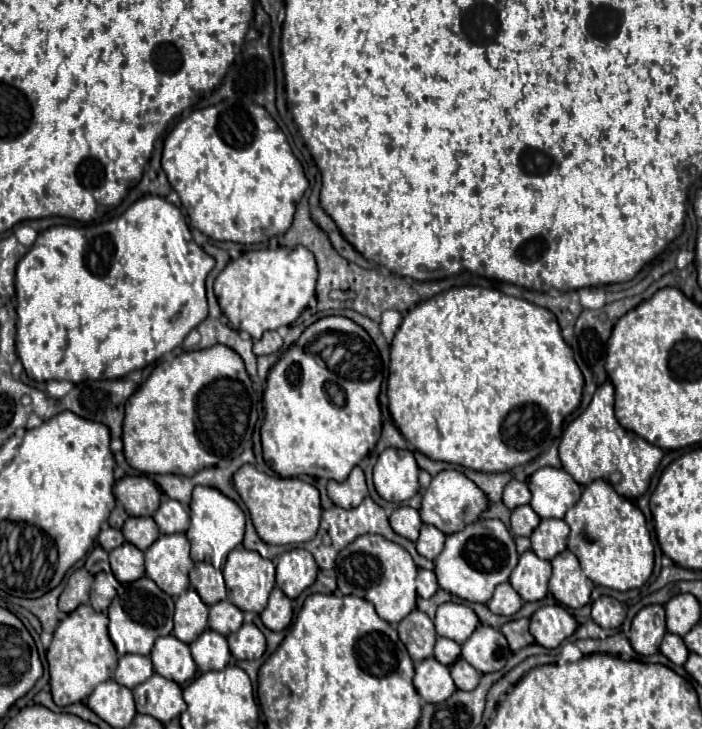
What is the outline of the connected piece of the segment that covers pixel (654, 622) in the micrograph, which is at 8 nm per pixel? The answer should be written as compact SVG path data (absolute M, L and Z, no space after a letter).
M650 604L644 606L634 616L632 630L630 630L630 644L640 656L650 656L658 652L664 634L666 634L664 606Z

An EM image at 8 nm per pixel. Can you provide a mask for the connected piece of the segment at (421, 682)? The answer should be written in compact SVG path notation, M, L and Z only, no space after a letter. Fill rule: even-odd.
M426 658L416 666L414 688L422 696L424 702L436 704L450 698L456 690L456 684L450 676L448 666L440 664L434 658Z

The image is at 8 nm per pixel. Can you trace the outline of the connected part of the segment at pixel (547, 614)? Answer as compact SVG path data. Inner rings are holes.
M560 604L540 606L530 618L530 632L534 640L544 648L558 648L558 644L570 638L576 630L576 620Z

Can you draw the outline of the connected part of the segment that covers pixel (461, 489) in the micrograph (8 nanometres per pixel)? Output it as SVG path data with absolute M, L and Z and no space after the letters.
M442 470L432 478L430 486L423 493L420 518L428 524L434 524L444 534L454 534L460 532L464 526L478 522L488 510L488 506L488 496L468 476L464 476L458 470Z

